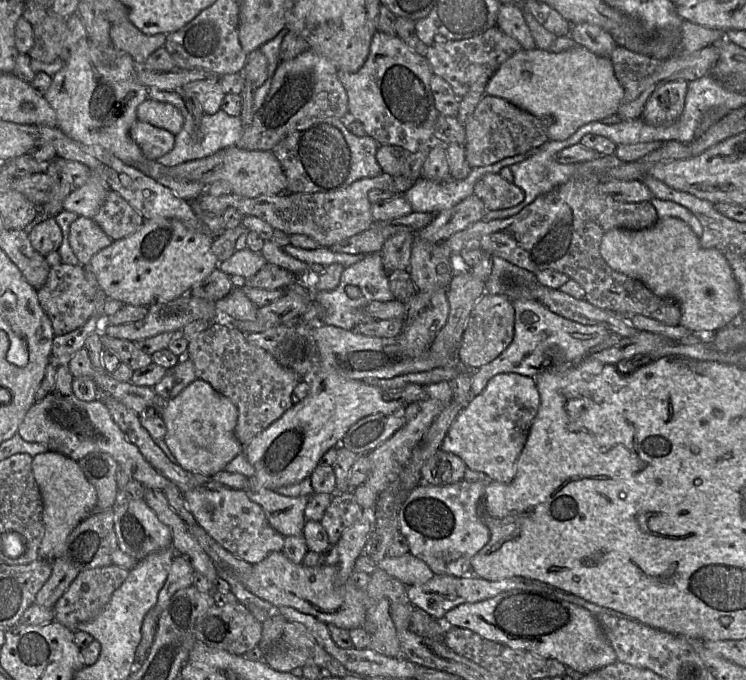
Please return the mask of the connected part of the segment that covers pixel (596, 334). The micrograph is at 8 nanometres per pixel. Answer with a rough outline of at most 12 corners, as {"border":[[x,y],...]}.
{"border":[[533,299],[511,301],[513,340],[473,371],[475,397],[497,375],[534,377],[581,361],[610,334]]}

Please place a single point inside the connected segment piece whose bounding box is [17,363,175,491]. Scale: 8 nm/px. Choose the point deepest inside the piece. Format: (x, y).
(62, 423)

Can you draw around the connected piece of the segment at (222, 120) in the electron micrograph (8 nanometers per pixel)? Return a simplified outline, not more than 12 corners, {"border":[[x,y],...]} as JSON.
{"border":[[148,88],[148,99],[184,117],[170,152],[156,161],[176,166],[237,146],[239,116],[219,110],[199,124],[181,95]]}

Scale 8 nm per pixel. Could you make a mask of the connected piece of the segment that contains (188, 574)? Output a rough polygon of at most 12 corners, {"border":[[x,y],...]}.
{"border":[[175,555],[156,603],[157,624],[169,599],[192,586],[194,568]]}

